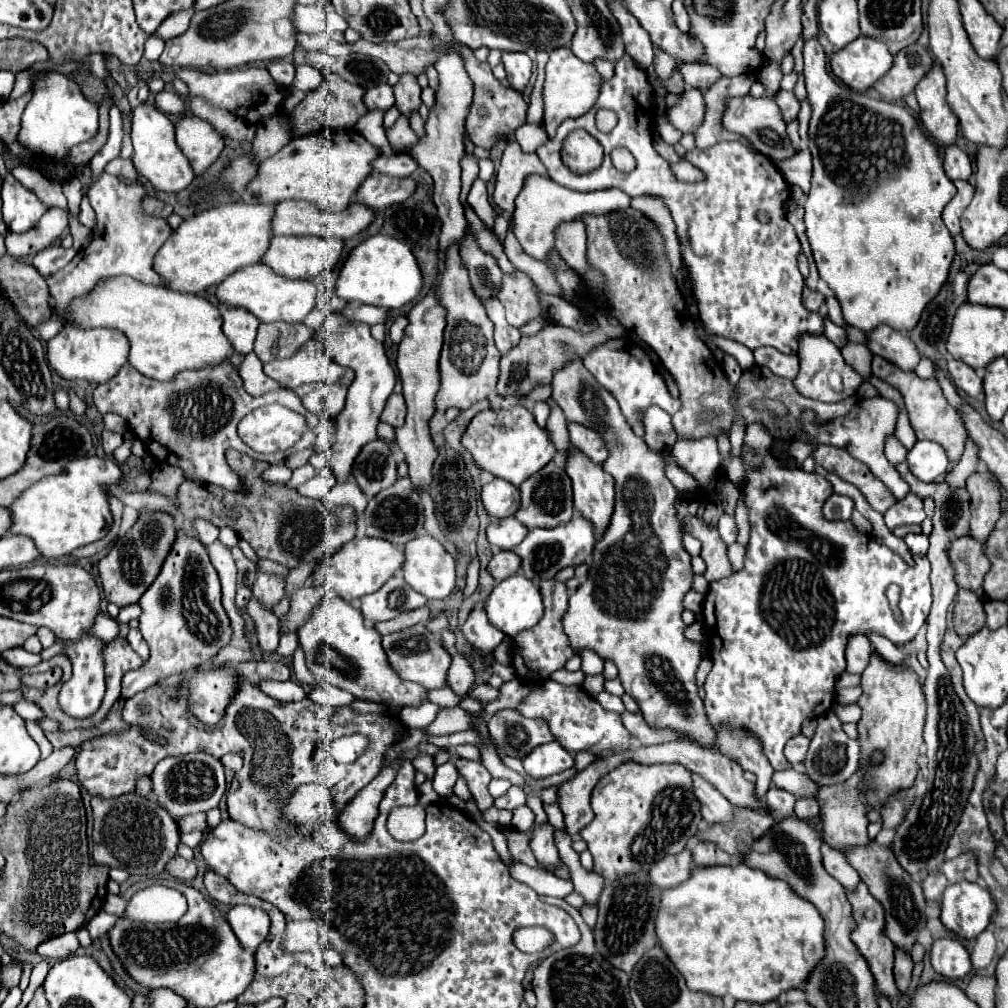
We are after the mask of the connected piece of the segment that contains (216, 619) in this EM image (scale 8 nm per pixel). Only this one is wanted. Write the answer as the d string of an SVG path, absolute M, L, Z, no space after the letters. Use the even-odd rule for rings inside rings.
M178 528L160 574L138 602L142 606L138 628L144 640L152 644L152 654L138 670L126 674L122 680L122 698L132 698L158 682L172 684L180 674L206 666L230 642L230 618L226 616L220 598L220 578L208 558L206 546L196 536L188 536ZM184 612L188 612L190 618L186 618ZM202 638L210 640L210 644Z

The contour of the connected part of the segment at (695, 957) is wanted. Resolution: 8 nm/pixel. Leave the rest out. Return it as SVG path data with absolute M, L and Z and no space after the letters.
M746 864L712 866L708 870L694 868L694 874L686 882L664 890L656 916L656 934L658 944L684 974L690 990L716 994L720 998L730 994L736 1000L758 1004L772 1002L782 992L804 986L810 972L826 954L824 920L820 912L784 880L748 868Z

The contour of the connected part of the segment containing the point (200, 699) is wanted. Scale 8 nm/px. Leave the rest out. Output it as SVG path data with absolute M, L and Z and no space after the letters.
M278 660L230 662L230 668L214 668L214 674L198 674L198 678L188 678L188 680L184 680L184 682L182 682L182 684L178 684L178 686L186 688L188 712L190 712L190 714L194 714L194 716L196 716L200 722L204 722L206 726L214 726L214 724L218 724L218 722L226 716L226 708L228 708L228 704L232 702L232 698L236 696L238 686L240 686L240 682L242 682L242 680L250 682L252 686L258 686L262 680L280 680L280 682L284 682L284 680L290 680L290 668L288 668L286 664L282 664L282 662L278 662Z

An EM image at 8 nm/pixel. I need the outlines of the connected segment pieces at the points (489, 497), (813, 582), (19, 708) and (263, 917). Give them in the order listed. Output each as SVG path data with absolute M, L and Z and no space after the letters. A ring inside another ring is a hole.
M492 480L482 488L482 502L490 516L514 516L520 508L520 490L506 480Z
M742 452L742 460L744 460L744 466L746 466L744 496L746 496L746 506L750 508L752 534L750 534L750 542L748 542L748 554L746 554L746 560L744 560L744 568L738 574L726 578L726 580L712 582L710 592L708 592L706 600L704 600L702 616L704 616L704 626L706 626L706 638L708 638L710 648L714 648L712 654L710 654L712 670L710 670L710 674L706 678L706 684L704 684L704 688L706 688L704 706L706 706L706 712L710 714L710 722L712 722L714 728L720 726L720 724L726 724L730 728L748 728L748 730L752 730L760 738L762 750L764 750L766 758L770 760L772 768L774 770L788 770L788 768L792 768L792 764L784 756L784 746L792 736L800 734L802 722L806 718L816 718L816 716L824 714L830 708L830 704L834 700L834 680L846 668L844 648L846 648L848 636L856 634L856 632L876 630L882 636L890 638L896 646L902 646L902 644L910 642L916 636L916 632L920 630L920 626L926 622L928 612L930 612L930 604L932 604L932 588L930 588L930 578L928 578L930 576L930 562L928 562L928 558L924 554L920 554L920 556L914 556L914 568L912 568L896 552L892 552L888 546L878 544L868 534L862 534L860 530L856 530L850 520L848 522L830 522L830 520L826 520L822 516L822 504L832 494L832 486L830 486L830 482L826 478L822 478L818 474L806 474L806 472L802 472L798 468L788 470L776 458L756 458L756 456L750 456L750 454ZM894 582L902 588L900 604L898 604L902 620L894 618L892 608L890 608L888 598L886 598L886 590Z
M18 702L16 706L14 706L14 710L24 718L24 720L40 720L44 714L42 714L42 710L38 708L38 706L34 706L34 704L28 704L28 702Z
M248 904L232 906L228 912L228 922L236 938L250 952L256 952L256 948L266 940L270 928L268 914L262 908L254 908Z

